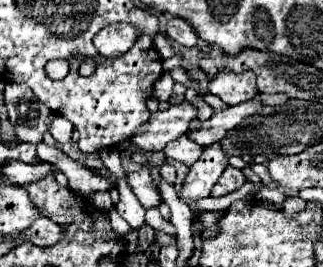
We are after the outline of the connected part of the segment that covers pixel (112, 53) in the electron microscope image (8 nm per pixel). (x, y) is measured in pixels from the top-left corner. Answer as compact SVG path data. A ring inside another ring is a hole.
M113 23L113 25L107 25L103 31L99 31L95 35L93 43L95 43L99 55L113 59L113 57L127 53L133 47L133 43L139 39L139 35L141 35L141 31L135 25Z

